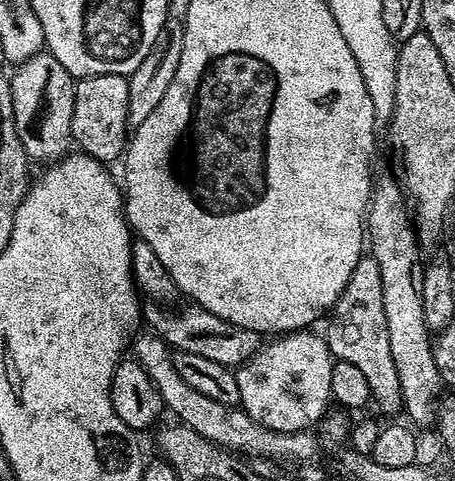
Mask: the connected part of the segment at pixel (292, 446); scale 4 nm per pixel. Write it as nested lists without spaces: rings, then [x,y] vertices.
[[[139,335],[133,341],[132,356],[140,366],[144,366],[144,370],[148,370],[148,378],[152,378],[156,390],[160,390],[160,398],[165,411],[174,415],[171,417],[177,418],[192,430],[196,430],[196,434],[208,438],[213,444],[218,444],[221,448],[229,448],[231,452],[241,454],[246,458],[287,462],[286,460],[310,460],[317,454],[318,440],[313,436],[315,434],[313,431],[276,432],[256,422],[238,404],[215,402],[213,398],[200,394],[200,390],[188,386],[188,382],[184,382],[184,378],[176,374],[169,344],[159,335],[147,335],[142,337]]]

